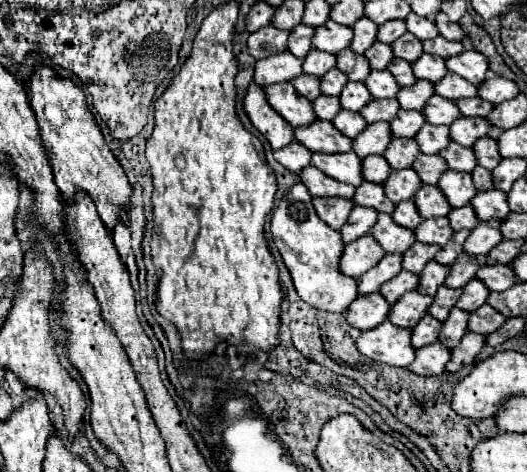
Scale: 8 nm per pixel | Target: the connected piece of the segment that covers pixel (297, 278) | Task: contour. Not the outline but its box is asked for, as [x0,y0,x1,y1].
[271,183,357,313]

